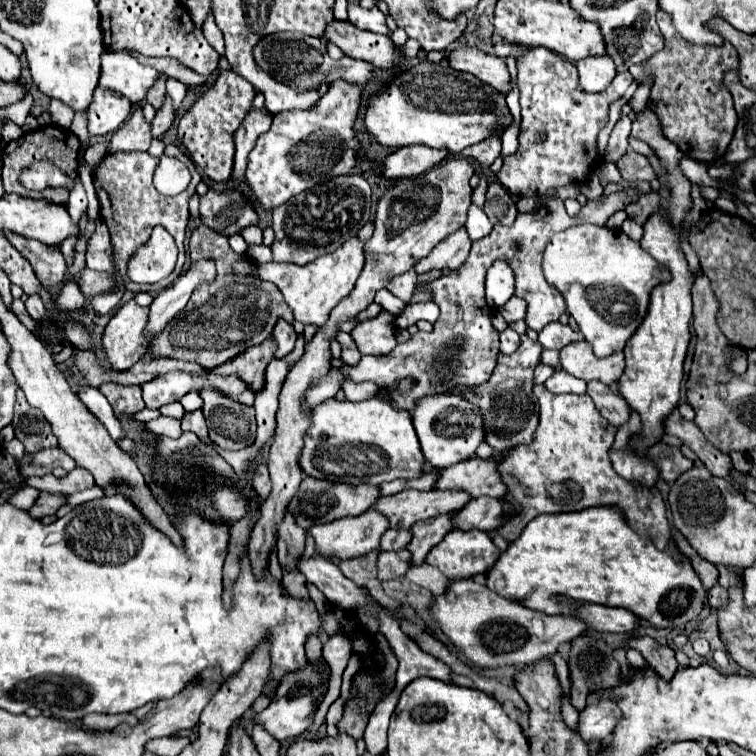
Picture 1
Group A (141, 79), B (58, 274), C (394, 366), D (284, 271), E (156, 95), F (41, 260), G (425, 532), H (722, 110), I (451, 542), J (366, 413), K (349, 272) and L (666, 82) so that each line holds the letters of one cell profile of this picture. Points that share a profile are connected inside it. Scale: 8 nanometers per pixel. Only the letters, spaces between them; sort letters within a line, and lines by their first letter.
A
B F
C
D K
E
G
H L
I
J

